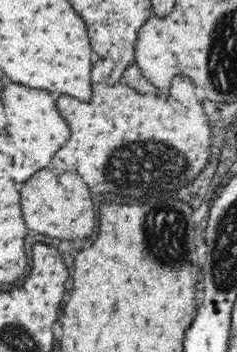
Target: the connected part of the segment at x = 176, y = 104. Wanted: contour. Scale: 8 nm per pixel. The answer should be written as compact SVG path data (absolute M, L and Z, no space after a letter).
M174 76L170 82L169 96L155 98L151 94L139 94L129 86L107 86L93 84L93 100L79 102L69 96L57 98L59 114L67 120L71 128L71 138L65 146L53 156L51 168L55 174L63 174L65 170L75 170L87 182L91 192L113 192L129 198L143 198L155 192L169 192L191 182L197 172L205 168L209 160L211 146L211 128L207 115L203 112L199 98L195 96L193 82L185 76Z

